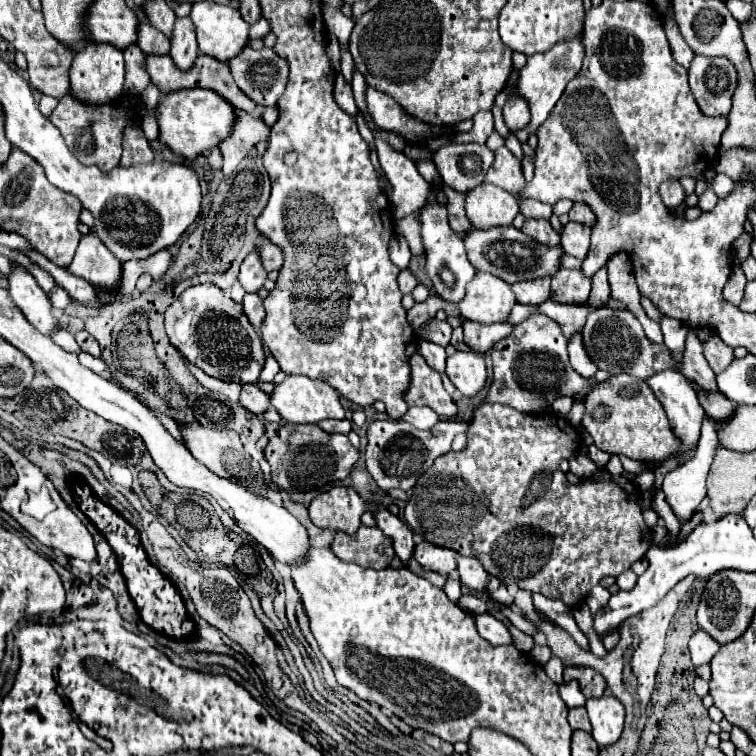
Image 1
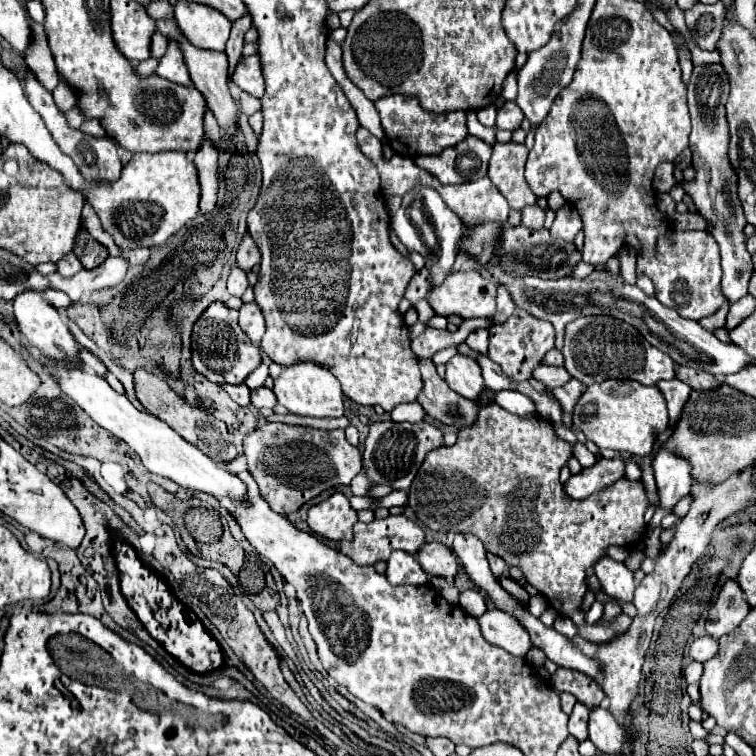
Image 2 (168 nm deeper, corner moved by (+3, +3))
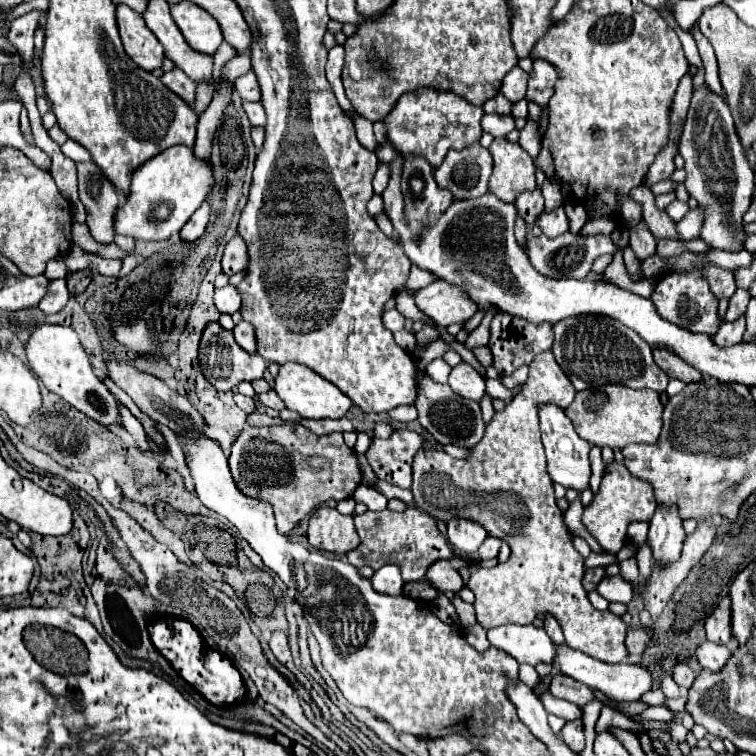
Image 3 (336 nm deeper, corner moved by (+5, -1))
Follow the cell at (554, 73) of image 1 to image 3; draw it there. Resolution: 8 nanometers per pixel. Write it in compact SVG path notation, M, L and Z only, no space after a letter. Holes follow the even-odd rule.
M545 59L533 61L533 71L529 73L529 87L527 87L527 101L533 101L545 107L555 91L555 81L559 79L559 71Z

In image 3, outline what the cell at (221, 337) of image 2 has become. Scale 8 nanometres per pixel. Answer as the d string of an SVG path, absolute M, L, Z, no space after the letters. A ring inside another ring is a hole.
M217 321L209 323L201 335L199 341L199 367L205 375L205 379L217 389L217 391L233 391L241 381L253 381L253 379L261 379L263 371L265 371L265 359L255 355L249 355L247 351L243 351L235 339L233 339L233 331L223 329Z

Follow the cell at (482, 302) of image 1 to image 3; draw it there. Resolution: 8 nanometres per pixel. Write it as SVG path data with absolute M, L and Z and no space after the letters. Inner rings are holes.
M435 279L431 285L419 289L415 295L415 303L441 327L463 323L479 311L479 305L471 301L463 287L451 285L443 279Z

